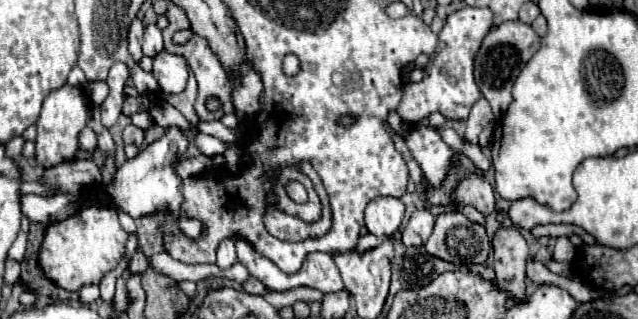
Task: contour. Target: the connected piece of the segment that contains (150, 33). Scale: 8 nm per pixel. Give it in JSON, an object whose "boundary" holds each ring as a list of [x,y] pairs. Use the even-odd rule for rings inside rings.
{"boundary":[[[155,25],[145,27],[145,35],[143,35],[143,55],[157,57],[161,51],[163,51],[161,29],[157,29]]]}

